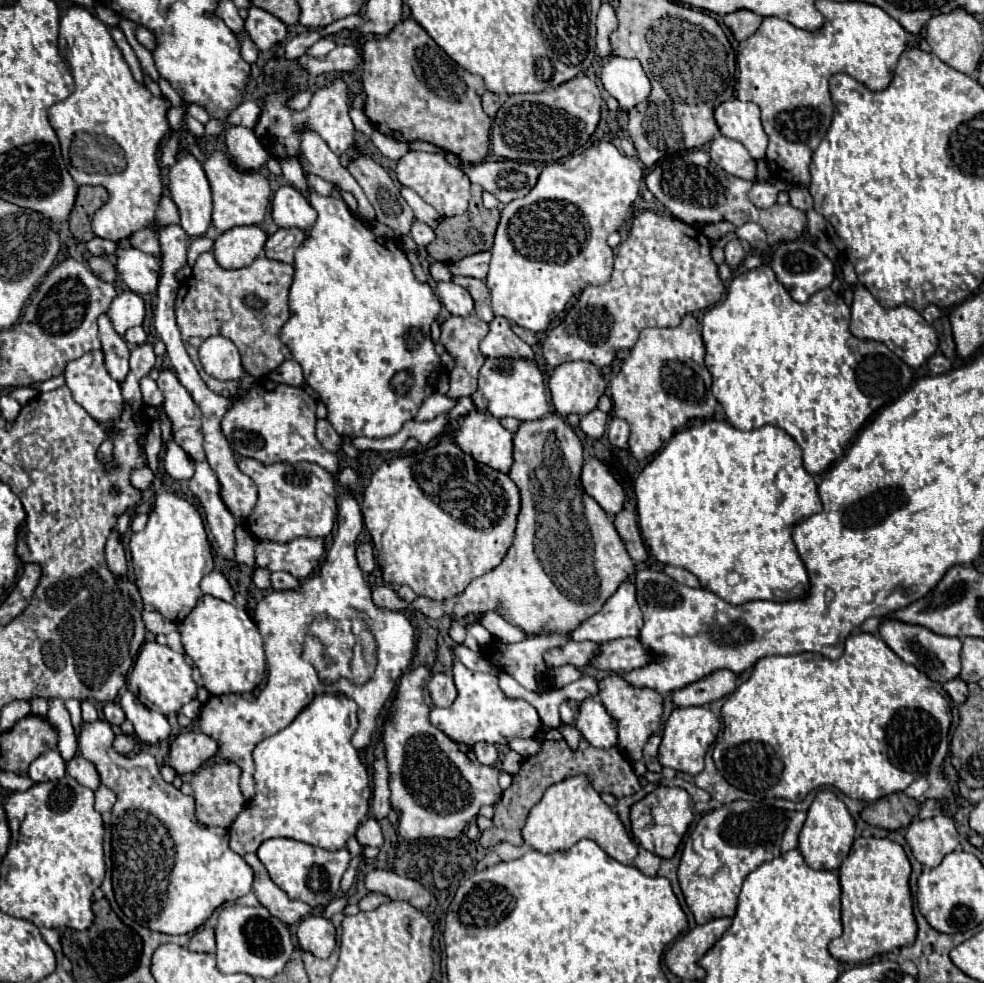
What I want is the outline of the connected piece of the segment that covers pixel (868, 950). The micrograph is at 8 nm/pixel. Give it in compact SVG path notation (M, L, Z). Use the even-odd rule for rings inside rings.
M858 837L850 855L842 861L838 875L842 885L844 933L828 947L834 959L842 963L864 963L876 955L914 943L916 921L908 887L910 861L898 843L890 839Z

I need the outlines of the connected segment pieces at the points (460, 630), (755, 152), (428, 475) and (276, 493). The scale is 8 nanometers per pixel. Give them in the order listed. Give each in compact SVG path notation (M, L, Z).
M452 621L450 627L448 627L448 635L454 643L462 643L464 637L466 637L466 623L458 623L458 621Z
M730 99L716 107L714 117L724 137L730 137L742 143L756 161L766 157L768 139L762 129L760 109L756 103Z
M440 441L424 453L418 451L384 461L372 473L362 499L362 515L378 555L382 579L392 587L408 585L416 595L434 601L462 593L472 579L500 565L512 543L518 511L520 495L512 479L482 463L476 463L474 473L474 459L452 441Z
M240 459L238 469L258 487L258 503L244 521L244 527L258 541L288 543L296 537L326 539L336 519L336 485L334 477L316 463L274 463L262 465L256 459Z

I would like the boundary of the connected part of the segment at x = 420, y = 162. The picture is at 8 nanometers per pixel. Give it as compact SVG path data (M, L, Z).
M408 151L396 167L396 177L404 187L414 189L426 203L430 203L440 217L450 217L450 215L460 215L466 211L468 201L470 201L470 181L466 173L450 165L442 155L438 153L426 153L426 151Z

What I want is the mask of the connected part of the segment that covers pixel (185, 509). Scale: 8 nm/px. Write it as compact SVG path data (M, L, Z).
M160 493L148 515L146 527L130 537L130 553L144 609L154 609L176 625L182 623L202 597L202 577L214 569L212 547L200 511L176 493Z

